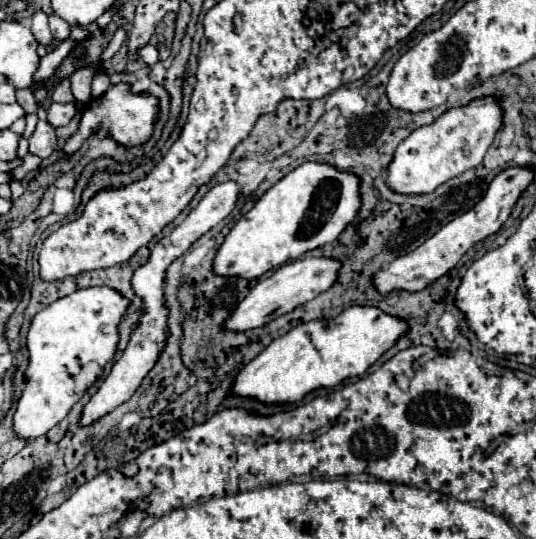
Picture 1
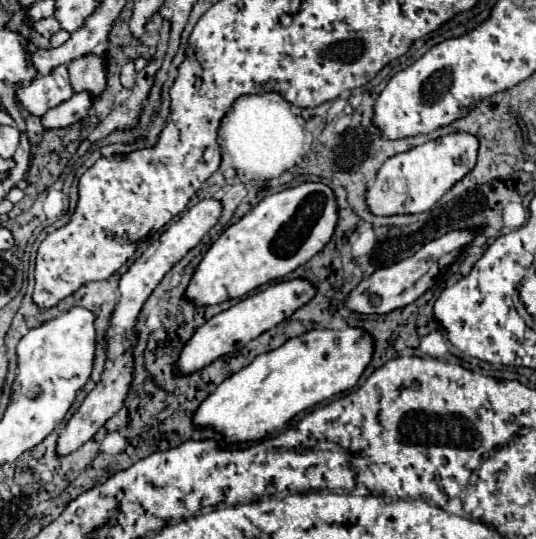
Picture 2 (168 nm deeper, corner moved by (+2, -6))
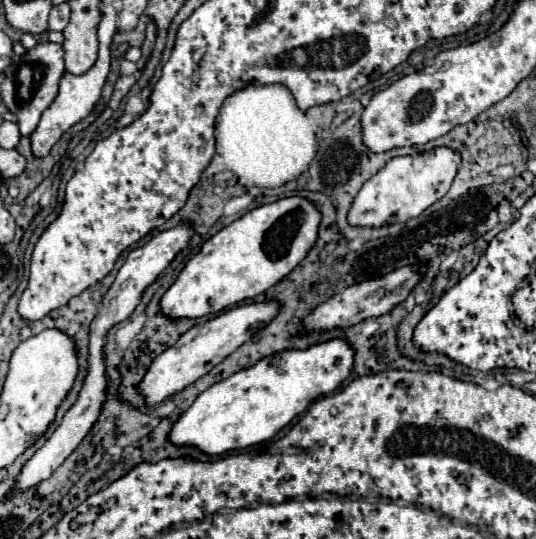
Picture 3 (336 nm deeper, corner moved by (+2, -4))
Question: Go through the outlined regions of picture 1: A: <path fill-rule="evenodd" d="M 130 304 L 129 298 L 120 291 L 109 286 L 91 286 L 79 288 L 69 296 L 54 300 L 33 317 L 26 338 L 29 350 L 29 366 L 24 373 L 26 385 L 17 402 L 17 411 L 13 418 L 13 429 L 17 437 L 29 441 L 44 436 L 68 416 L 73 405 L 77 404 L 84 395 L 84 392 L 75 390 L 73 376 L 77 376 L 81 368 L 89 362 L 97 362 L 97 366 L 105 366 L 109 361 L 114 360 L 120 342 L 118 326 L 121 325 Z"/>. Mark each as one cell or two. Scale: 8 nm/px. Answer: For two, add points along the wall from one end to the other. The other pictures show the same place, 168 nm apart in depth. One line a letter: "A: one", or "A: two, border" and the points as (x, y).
A: one

